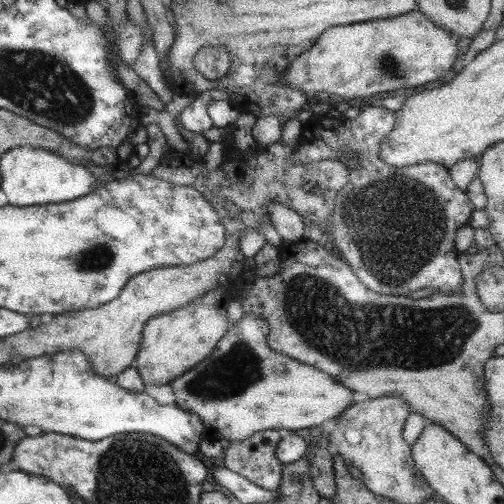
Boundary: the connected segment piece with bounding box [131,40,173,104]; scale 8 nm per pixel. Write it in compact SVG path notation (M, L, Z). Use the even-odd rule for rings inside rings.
M147 40L140 46L131 67L133 72L153 90L158 98L164 104L168 104L173 92L167 86L167 82L160 70L158 54L151 41Z

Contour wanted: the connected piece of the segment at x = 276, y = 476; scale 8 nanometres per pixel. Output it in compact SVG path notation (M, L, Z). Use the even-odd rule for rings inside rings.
M261 430L240 441L225 442L222 466L246 478L251 484L267 491L277 491L282 477L282 464L275 456L279 439L288 432L284 430Z

